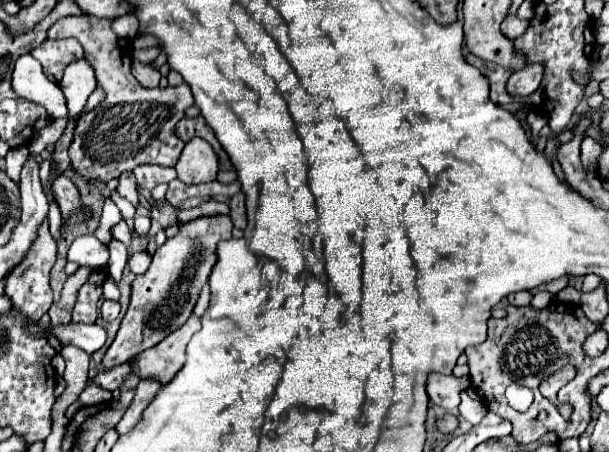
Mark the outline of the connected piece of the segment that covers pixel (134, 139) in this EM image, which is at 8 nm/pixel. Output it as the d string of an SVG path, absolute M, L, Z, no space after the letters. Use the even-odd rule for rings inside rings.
M66 16L55 22L48 30L48 39L32 50L32 56L42 64L44 74L50 82L58 84L62 70L86 56L94 66L98 86L106 90L106 100L92 112L78 118L74 130L74 142L70 146L70 160L74 170L84 178L96 178L108 182L118 178L126 170L134 170L138 164L160 164L176 166L184 142L174 136L176 122L184 118L186 108L194 104L194 96L186 82L166 88L142 88L132 76L132 46L128 38L120 38L112 30L110 18L94 16ZM68 38L68 40L54 40ZM82 46L84 52L82 52Z

